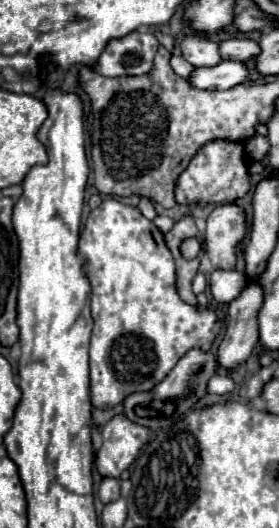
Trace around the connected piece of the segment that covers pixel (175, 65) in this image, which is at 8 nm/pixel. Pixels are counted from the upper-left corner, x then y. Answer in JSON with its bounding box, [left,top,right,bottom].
[170,54,192,78]

